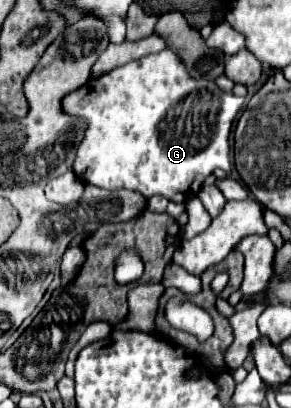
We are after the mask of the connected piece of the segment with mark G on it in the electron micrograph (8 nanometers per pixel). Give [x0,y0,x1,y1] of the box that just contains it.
[62,49,242,203]

